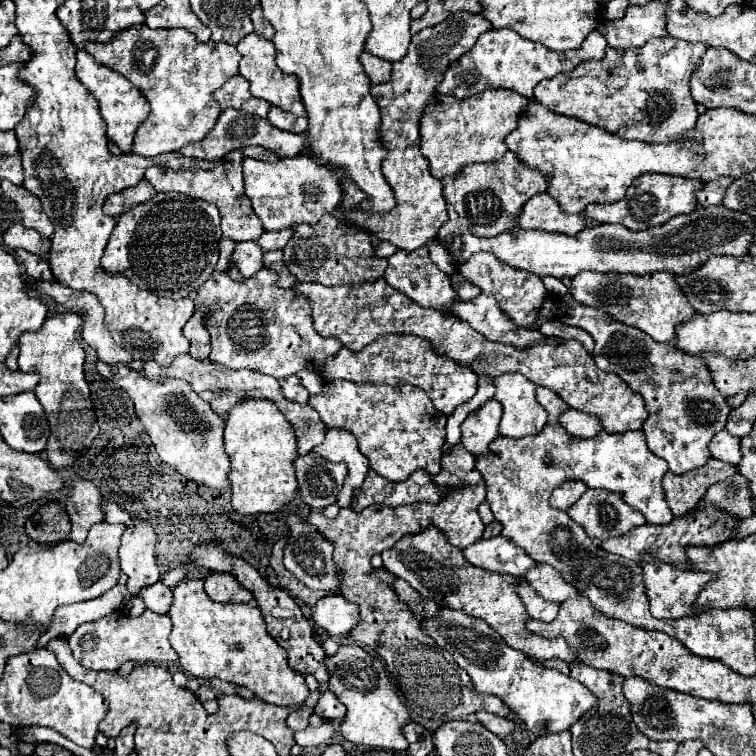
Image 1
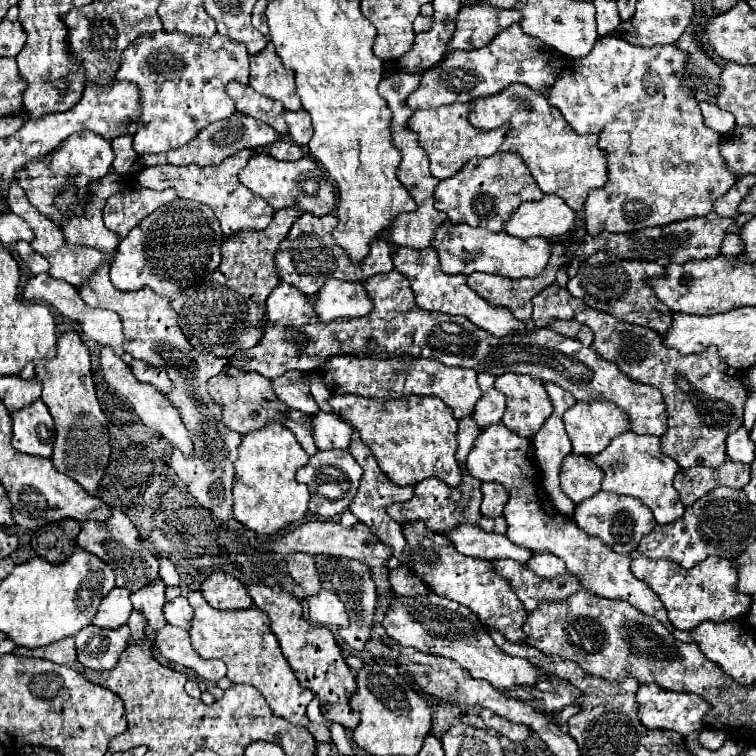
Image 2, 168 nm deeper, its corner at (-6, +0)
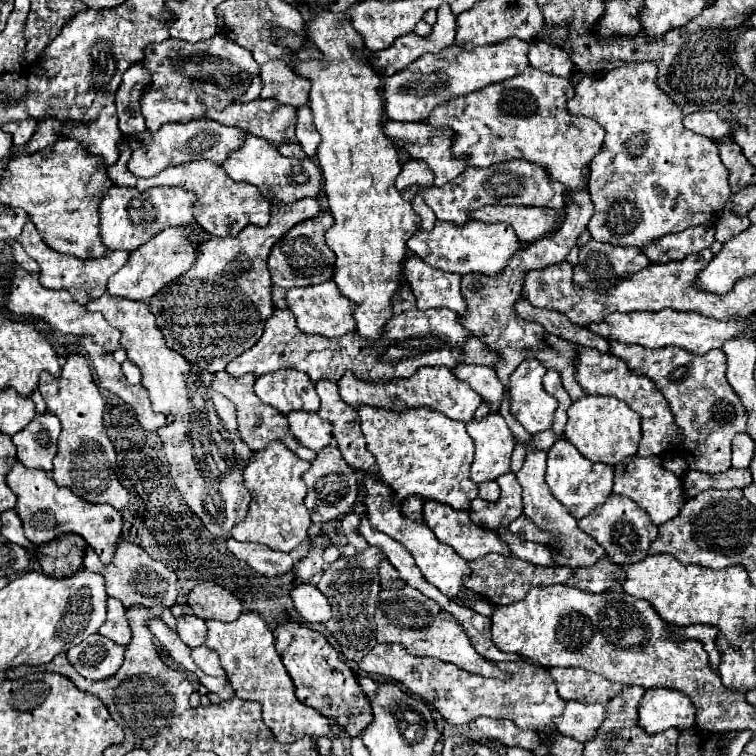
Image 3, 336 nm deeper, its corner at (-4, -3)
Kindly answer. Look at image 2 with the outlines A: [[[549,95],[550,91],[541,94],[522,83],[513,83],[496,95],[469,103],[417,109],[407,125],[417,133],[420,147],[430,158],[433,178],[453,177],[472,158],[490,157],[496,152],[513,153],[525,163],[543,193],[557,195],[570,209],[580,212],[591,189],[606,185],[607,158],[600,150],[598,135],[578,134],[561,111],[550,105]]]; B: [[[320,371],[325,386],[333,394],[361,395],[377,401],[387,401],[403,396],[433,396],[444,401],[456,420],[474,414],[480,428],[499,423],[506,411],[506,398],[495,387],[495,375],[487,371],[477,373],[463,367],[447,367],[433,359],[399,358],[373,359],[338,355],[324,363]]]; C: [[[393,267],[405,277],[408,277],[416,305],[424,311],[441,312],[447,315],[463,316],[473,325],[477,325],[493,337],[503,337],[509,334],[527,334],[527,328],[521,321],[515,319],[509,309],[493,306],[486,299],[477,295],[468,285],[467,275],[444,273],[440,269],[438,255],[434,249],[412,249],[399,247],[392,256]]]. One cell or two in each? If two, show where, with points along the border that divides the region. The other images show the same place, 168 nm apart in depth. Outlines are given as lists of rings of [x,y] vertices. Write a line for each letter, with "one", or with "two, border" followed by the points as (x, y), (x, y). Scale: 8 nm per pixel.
A: two, border (469, 103), (468, 120), (476, 128), (489, 130), (503, 124), (508, 127), (498, 151)
B: two, border (477, 373), (476, 382), (480, 396), (475, 402), (473, 413)
C: one

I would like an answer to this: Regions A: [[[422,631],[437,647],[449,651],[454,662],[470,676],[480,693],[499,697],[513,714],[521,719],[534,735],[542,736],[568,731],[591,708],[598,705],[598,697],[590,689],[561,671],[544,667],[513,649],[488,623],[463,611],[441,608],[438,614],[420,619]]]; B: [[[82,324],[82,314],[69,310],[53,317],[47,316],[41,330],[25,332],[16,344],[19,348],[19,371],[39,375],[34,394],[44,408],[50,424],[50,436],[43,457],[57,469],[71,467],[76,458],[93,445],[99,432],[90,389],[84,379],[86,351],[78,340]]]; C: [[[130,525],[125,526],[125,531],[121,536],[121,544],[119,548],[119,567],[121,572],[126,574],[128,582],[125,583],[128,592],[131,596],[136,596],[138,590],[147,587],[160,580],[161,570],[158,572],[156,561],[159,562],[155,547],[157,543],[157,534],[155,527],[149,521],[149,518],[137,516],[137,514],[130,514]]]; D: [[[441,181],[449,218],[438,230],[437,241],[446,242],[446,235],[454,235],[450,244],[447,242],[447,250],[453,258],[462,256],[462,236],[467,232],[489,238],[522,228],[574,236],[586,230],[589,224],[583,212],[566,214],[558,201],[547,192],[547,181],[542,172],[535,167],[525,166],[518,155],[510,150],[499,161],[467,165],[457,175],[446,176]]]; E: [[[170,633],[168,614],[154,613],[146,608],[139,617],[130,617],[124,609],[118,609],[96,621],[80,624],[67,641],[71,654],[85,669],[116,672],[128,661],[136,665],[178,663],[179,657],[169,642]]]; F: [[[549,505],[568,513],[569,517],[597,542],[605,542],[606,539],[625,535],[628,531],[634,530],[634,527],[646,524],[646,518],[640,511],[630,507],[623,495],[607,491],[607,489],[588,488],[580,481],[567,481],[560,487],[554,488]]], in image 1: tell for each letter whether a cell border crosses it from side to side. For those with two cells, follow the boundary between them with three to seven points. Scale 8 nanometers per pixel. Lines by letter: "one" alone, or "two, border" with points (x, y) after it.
A: one
B: one
C: one
D: two, border (546, 192), (535, 194), (522, 207), (517, 219), (519, 227)
E: one
F: two, border (589, 488), (577, 499), (566, 511)

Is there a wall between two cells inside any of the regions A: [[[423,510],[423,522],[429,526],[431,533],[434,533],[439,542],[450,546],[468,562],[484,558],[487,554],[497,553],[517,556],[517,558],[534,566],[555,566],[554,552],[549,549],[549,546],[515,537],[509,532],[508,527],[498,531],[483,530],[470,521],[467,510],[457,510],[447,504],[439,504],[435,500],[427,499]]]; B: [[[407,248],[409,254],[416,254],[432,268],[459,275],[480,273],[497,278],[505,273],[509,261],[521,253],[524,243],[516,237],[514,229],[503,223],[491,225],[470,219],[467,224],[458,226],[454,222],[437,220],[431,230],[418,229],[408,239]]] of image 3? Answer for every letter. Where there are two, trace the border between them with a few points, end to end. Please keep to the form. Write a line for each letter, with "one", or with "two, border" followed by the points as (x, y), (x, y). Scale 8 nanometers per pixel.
A: two, border (494, 532), (507, 544), (513, 554)
B: one

